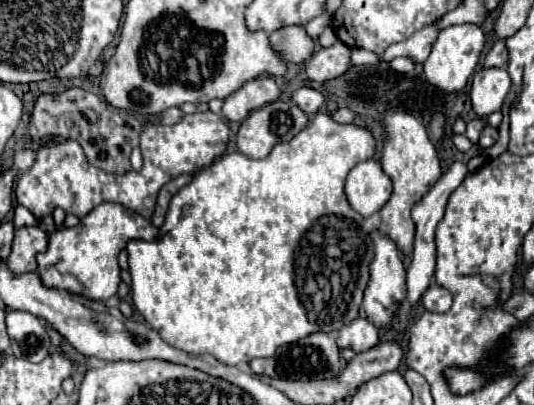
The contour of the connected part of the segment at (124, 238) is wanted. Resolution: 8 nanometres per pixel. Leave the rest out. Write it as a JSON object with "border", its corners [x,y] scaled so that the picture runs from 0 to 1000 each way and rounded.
{"border":[[[195,499],[187,509],[180,509],[165,533],[157,533],[150,543],[146,558],[139,563],[120,563],[120,568],[105,568],[94,578],[94,602],[90,617],[82,627],[71,632],[71,677],[79,686],[79,696],[86,706],[101,706],[101,711],[120,711],[131,716],[139,726],[161,731],[169,741],[202,741],[206,731],[213,731],[221,721],[221,701],[225,701],[225,657],[221,657],[221,627],[225,617],[236,612],[240,593],[292,593],[296,583],[296,563],[266,538],[262,528],[225,509],[225,504],[210,504],[210,499]]]}

